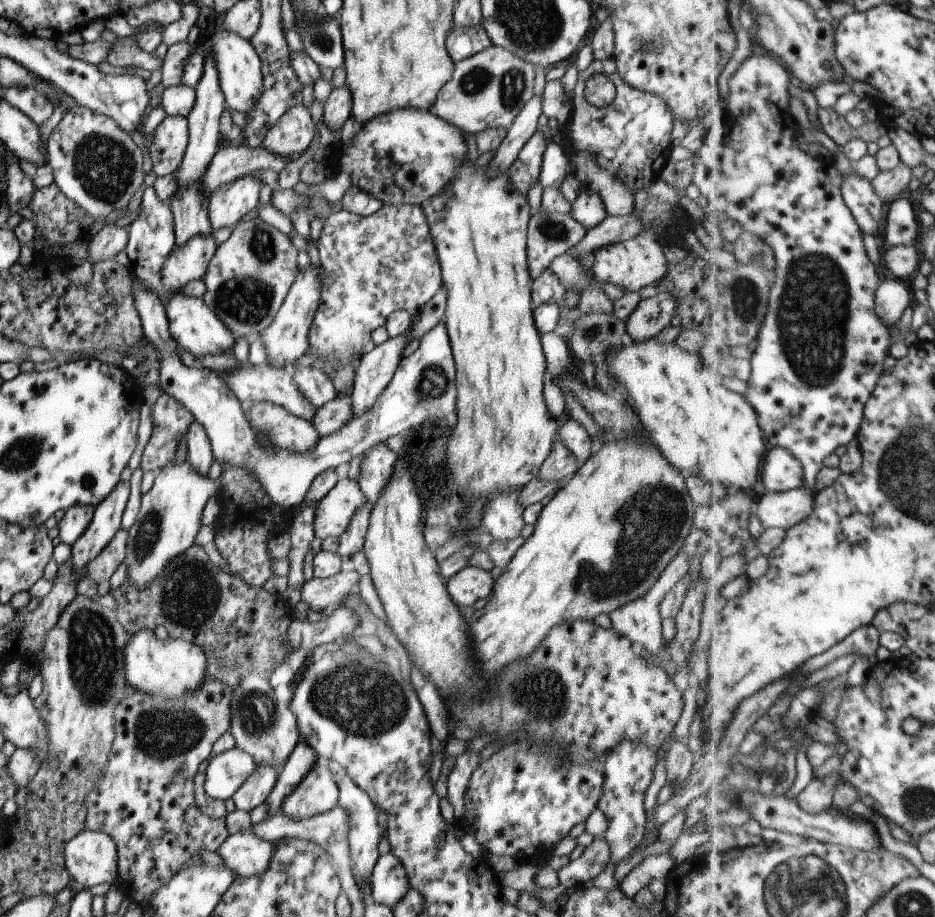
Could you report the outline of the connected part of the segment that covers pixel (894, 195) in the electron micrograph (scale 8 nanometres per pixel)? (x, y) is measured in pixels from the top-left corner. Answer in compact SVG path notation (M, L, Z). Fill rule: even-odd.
M906 164L891 172L883 172L872 181L875 190L882 196L885 203L891 205L903 195L909 194L910 182L914 180L914 170Z

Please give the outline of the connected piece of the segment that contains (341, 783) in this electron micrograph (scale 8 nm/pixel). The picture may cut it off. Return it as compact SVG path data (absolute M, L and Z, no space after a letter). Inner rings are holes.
M328 761L328 770L336 782L339 790L339 806L344 808L344 812L348 814L350 818L350 832L348 832L348 842L350 846L350 857L352 862L352 872L354 880L358 884L360 892L363 892L364 886L362 886L362 879L372 876L372 869L377 863L379 858L378 842L382 838L383 834L380 832L380 824L378 824L378 816L380 816L380 810L377 806L374 806L374 802L370 800L370 797L364 792L354 781L350 778L345 768L342 768L338 762Z

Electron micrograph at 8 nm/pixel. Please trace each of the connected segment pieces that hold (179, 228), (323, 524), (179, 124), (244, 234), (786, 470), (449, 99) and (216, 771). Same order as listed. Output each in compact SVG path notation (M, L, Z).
M202 178L196 179L186 187L180 187L168 200L175 223L175 246L183 246L191 237L212 234L208 215L209 198L203 193Z
M349 477L340 480L334 485L334 488L318 501L316 504L316 510L314 510L314 522L312 522L312 528L314 528L314 534L318 538L339 538L339 536L346 532L346 528L352 522L354 514L362 508L362 506L369 506L366 502L366 496L362 494L360 485Z
M167 116L154 130L149 147L152 170L156 176L166 176L179 170L189 142L186 117Z
M257 217L250 222L241 223L234 229L230 238L220 244L218 251L209 263L203 277L206 285L206 293L202 297L204 303L213 309L213 312L228 330L240 332L242 337L262 334L277 316L278 310L300 270L297 264L297 252L298 250L288 235L267 224L263 219Z
M772 447L762 470L762 481L768 492L785 492L803 486L804 468L783 447Z
M491 45L485 50L454 63L452 77L437 95L432 112L472 137L487 129L509 128L522 108L533 98L535 67L507 49Z
M234 747L210 760L203 786L208 796L228 800L256 770L255 760L241 748Z

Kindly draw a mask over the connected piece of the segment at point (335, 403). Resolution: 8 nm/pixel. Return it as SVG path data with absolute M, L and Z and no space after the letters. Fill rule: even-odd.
M351 394L342 395L318 407L312 422L321 438L328 437L345 426L353 415Z

